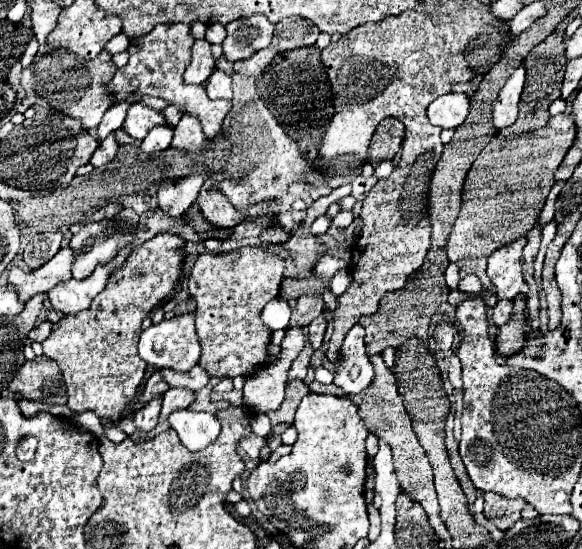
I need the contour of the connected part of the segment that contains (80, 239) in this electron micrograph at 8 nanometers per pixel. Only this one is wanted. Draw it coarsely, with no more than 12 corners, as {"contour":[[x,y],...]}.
{"contour":[[124,208],[108,224],[82,226],[70,240],[72,276],[84,280],[98,262],[132,240],[140,216]]}

